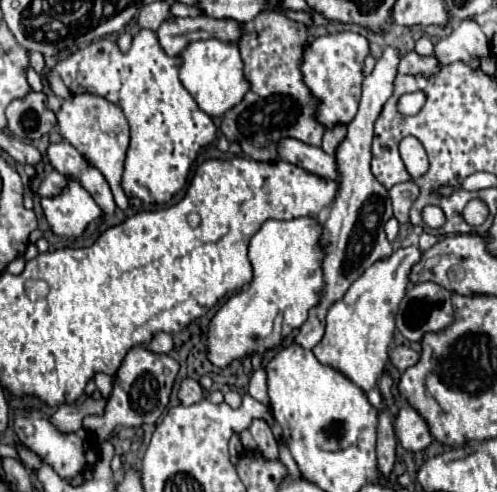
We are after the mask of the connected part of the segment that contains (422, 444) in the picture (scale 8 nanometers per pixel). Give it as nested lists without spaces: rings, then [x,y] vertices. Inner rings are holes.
[[[404,405],[392,419],[396,439],[406,451],[422,451],[432,443],[430,429],[426,421],[410,407]]]

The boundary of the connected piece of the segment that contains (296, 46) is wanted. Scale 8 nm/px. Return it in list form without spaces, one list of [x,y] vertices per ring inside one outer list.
[[[260,13],[254,21],[244,23],[244,37],[240,39],[240,55],[244,61],[244,77],[250,83],[248,93],[244,99],[228,109],[222,117],[220,131],[226,135],[226,139],[232,143],[236,141],[242,151],[246,151],[248,157],[256,161],[274,161],[276,159],[276,147],[282,137],[294,137],[308,145],[320,145],[324,127],[314,119],[316,113],[316,101],[312,99],[308,87],[302,81],[300,75],[300,63],[302,63],[302,47],[306,45],[306,25],[296,23],[280,13]]]

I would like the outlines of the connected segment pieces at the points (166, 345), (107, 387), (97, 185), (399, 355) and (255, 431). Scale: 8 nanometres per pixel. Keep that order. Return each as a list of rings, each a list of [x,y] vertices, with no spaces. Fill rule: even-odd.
[[[158,333],[154,335],[154,339],[148,343],[148,349],[154,353],[170,353],[170,349],[174,347],[172,337],[168,333]]]
[[[98,373],[98,375],[94,377],[94,383],[96,383],[98,391],[102,393],[102,397],[108,399],[108,395],[110,395],[110,391],[112,391],[112,377],[108,377],[108,375],[104,375],[104,373]]]
[[[54,143],[48,147],[48,159],[56,171],[60,171],[64,177],[78,181],[100,205],[104,213],[114,213],[116,203],[112,197],[110,187],[106,185],[106,179],[102,173],[88,163],[84,155],[80,155],[70,143]]]
[[[400,345],[400,347],[394,347],[390,351],[390,363],[402,373],[406,371],[408,367],[412,367],[414,363],[418,361],[418,353],[412,351],[408,345]]]
[[[254,419],[248,429],[250,429],[254,441],[258,443],[258,451],[268,459],[276,459],[278,457],[278,445],[276,445],[276,439],[274,439],[268,423],[264,419]]]

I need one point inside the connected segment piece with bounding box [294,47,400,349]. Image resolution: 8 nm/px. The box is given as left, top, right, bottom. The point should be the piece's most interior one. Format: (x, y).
(353, 238)

